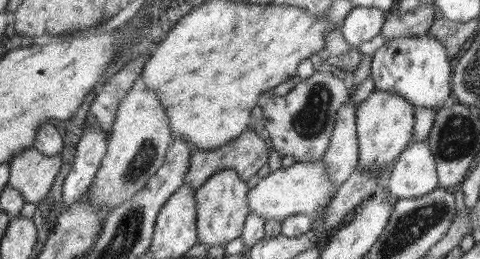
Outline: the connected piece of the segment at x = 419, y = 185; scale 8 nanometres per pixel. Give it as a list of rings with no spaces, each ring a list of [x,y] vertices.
[[[426,139],[407,145],[384,185],[399,200],[421,197],[439,187],[435,160]]]

